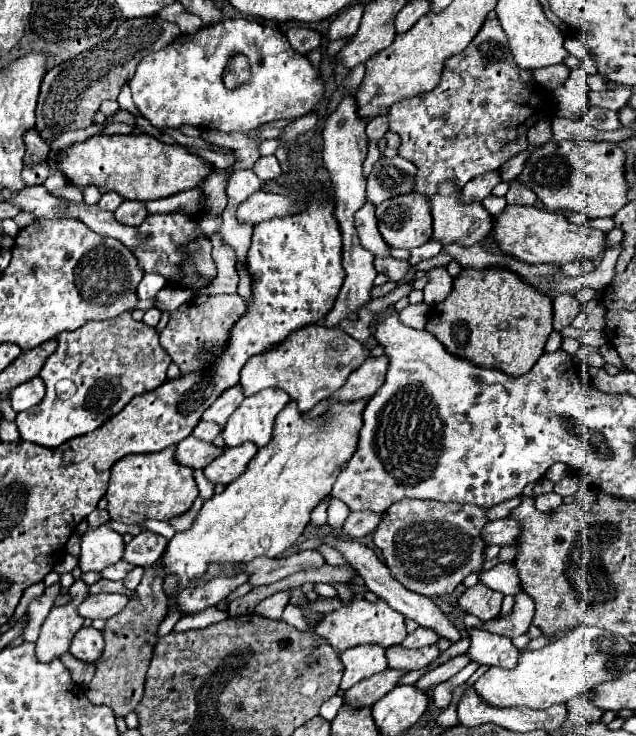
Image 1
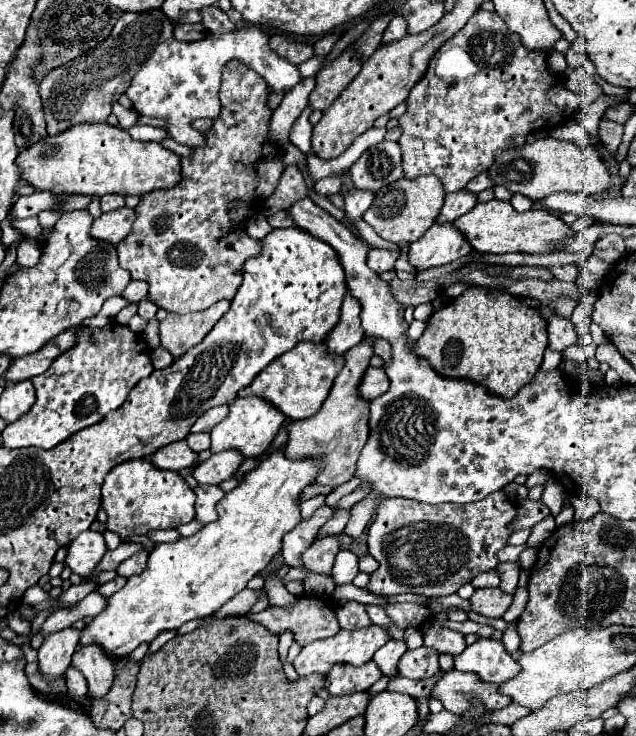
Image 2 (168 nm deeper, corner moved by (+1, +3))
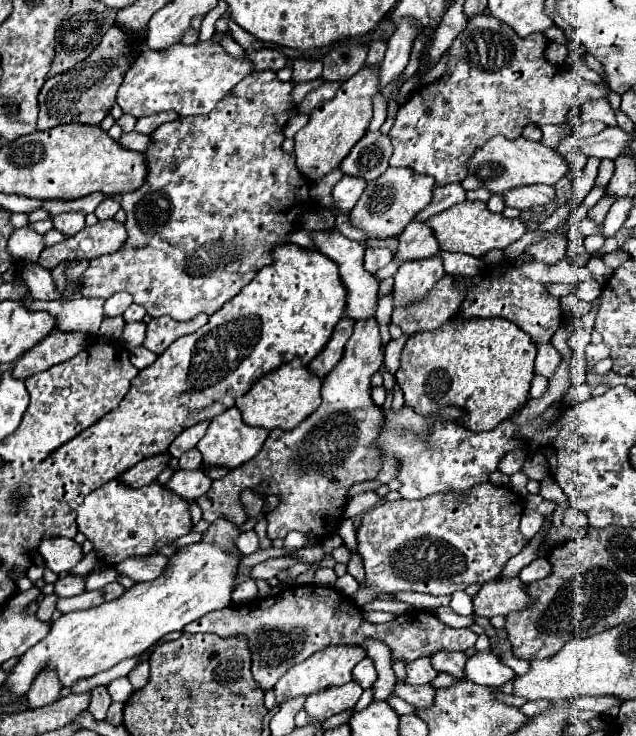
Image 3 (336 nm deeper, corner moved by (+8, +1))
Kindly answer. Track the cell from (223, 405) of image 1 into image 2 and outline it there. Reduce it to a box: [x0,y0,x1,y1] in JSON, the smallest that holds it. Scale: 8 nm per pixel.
[191,404,229,432]

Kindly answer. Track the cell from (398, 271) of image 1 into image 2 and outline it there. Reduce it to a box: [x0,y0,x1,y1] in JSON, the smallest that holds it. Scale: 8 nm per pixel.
[367,248,399,274]

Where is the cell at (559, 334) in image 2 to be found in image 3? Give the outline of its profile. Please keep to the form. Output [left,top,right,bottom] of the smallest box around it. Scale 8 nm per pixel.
[536,344,560,380]

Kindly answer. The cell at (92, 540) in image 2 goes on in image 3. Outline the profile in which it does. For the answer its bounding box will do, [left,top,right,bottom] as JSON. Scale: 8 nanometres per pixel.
[36,538,82,574]

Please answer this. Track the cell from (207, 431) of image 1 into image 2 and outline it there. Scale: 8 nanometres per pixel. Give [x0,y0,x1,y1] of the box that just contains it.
[187,432,211,452]

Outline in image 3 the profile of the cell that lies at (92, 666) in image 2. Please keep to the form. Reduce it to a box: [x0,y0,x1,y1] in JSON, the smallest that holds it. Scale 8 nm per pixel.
[88,686,112,720]

